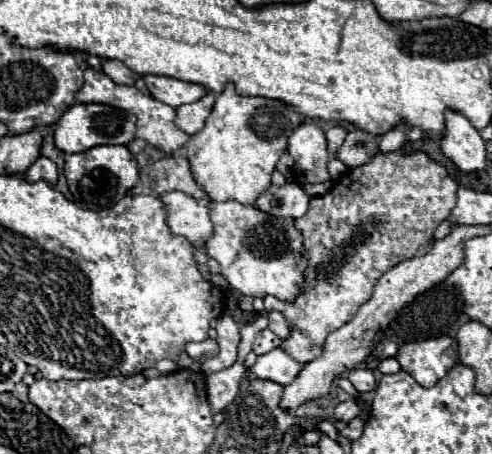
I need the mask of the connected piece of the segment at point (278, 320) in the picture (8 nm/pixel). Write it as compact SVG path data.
M269 312L269 330L271 332L275 332L279 338L289 338L289 334L291 334L291 326L289 326L289 322L287 322L287 318L281 314L281 312Z

